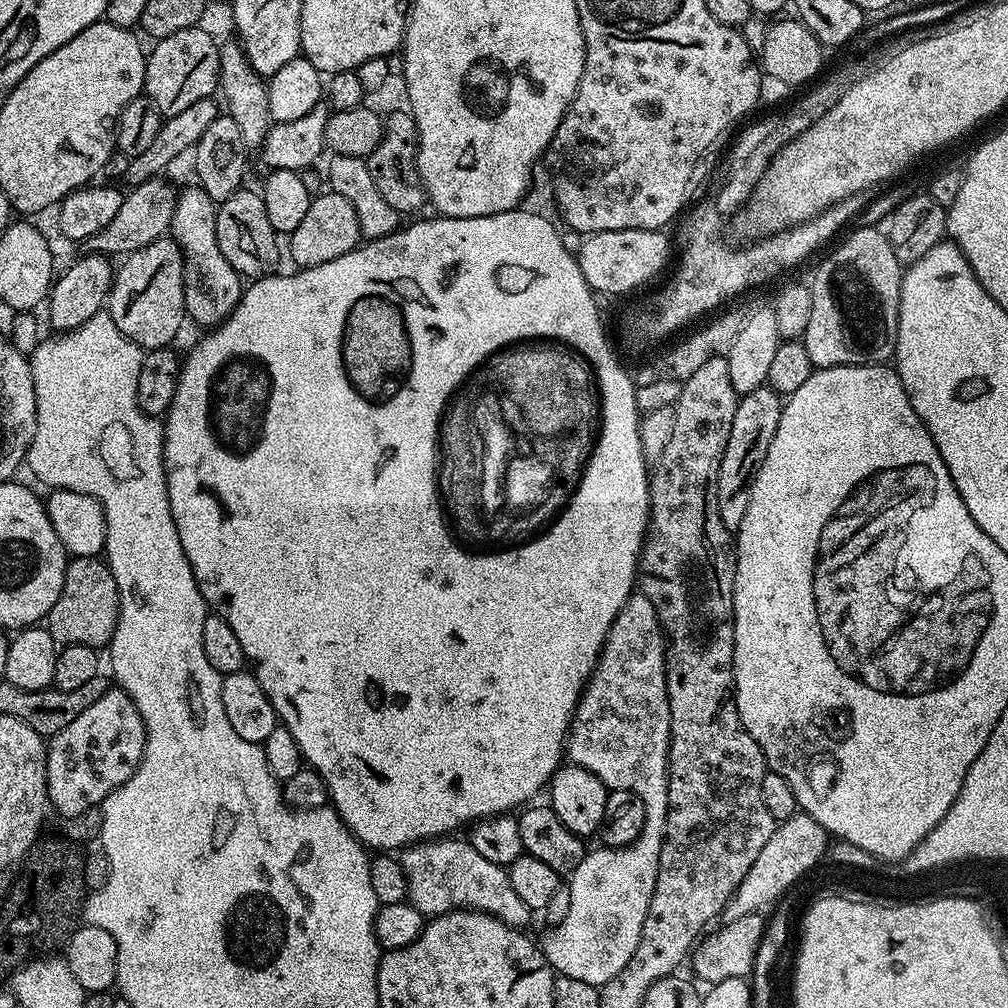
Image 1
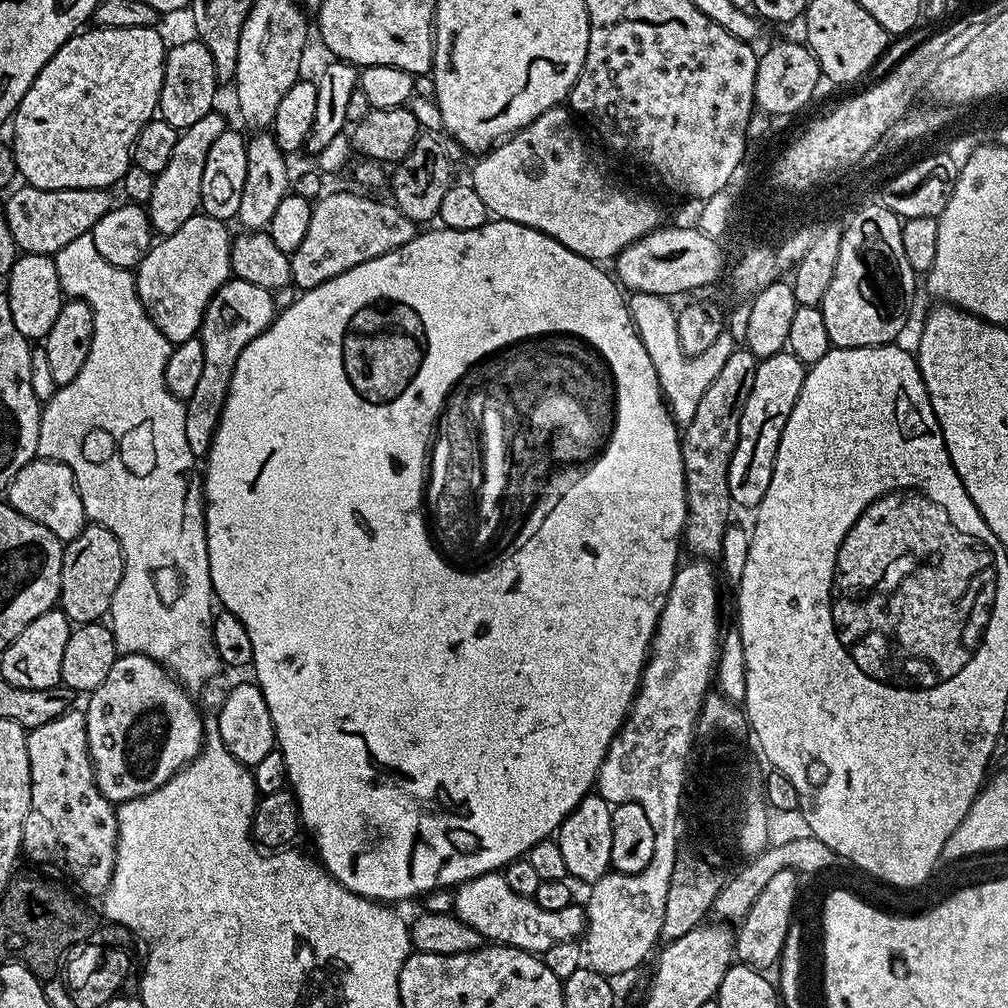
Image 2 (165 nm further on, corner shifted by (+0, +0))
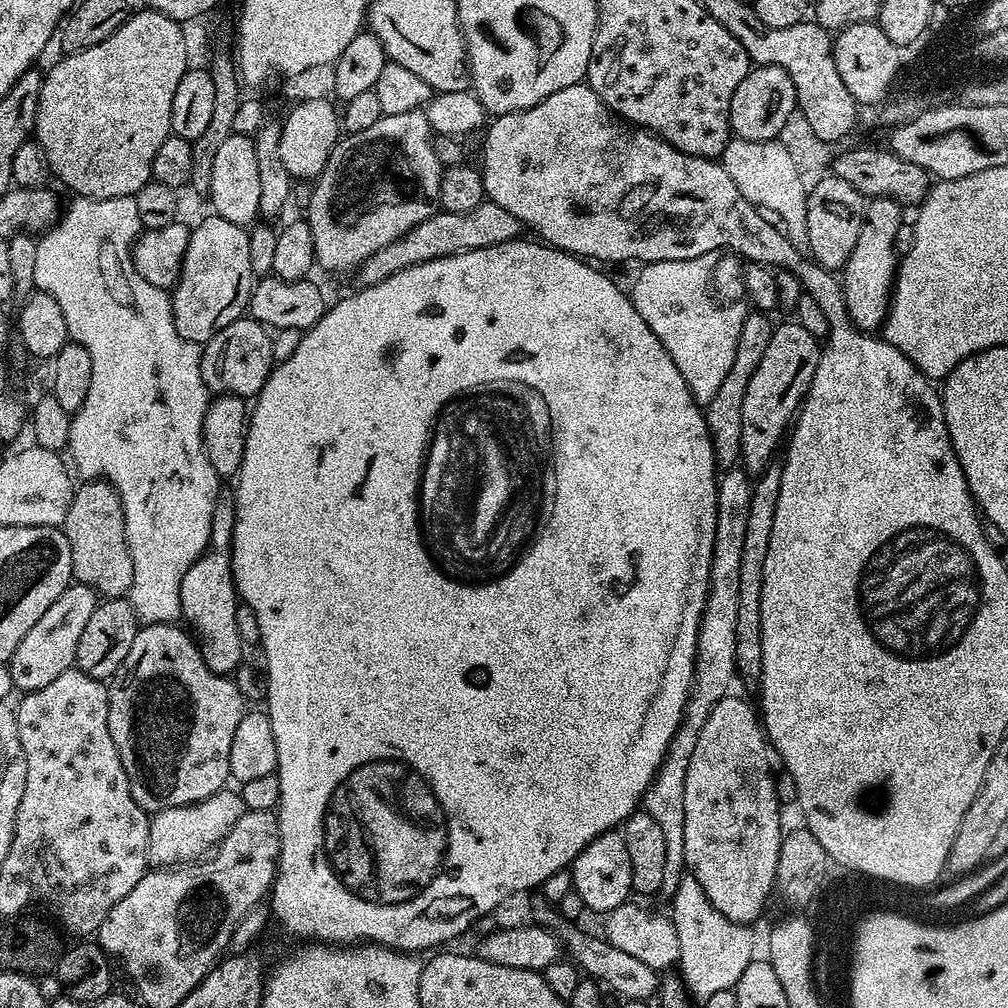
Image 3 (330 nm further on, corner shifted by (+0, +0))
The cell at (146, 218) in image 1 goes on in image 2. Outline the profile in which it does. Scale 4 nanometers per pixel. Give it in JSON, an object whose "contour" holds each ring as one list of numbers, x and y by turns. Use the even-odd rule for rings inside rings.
{"contour":[[211,111,200,121,180,132,179,140,174,144,173,153,166,167,155,175,152,194,146,203,148,220,153,231,160,236,169,236,182,226,186,219,197,215,200,208,202,172,206,166,206,156,210,146,214,144,219,134,227,131,225,119,220,114]]}

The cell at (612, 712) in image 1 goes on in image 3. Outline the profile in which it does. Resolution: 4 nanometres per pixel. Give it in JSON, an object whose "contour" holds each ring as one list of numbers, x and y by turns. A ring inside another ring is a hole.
{"contour":[[737,466,719,473,716,481,716,525,714,526,714,554,712,573,708,583,708,605,700,619,698,642,696,643,696,669,692,675,692,688,688,692,688,705,684,707,684,717,680,729,672,739,668,755,652,787,642,801,643,811,650,813,662,826,666,834,666,874,662,878,660,892,672,897,680,877,685,875,683,850,683,787,690,756,697,745,699,731,706,725,711,708,724,696,737,679,734,658,734,621,738,615,738,566,742,562,742,541,746,535,746,514,750,514,750,494,753,481,743,467]]}

